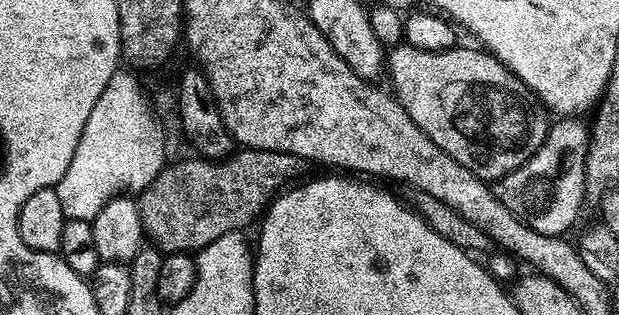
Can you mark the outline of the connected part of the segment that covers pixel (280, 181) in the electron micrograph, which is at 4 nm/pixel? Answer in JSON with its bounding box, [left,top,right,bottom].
[138,148,302,255]

